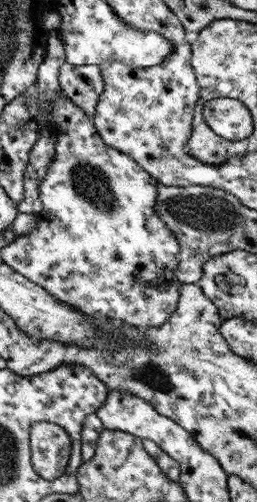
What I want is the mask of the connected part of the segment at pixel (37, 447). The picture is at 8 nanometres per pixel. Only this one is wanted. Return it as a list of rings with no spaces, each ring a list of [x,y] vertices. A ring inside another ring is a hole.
[[[40,421],[30,430],[31,460],[43,479],[54,480],[62,476],[73,453],[73,443],[65,429],[57,423]]]

